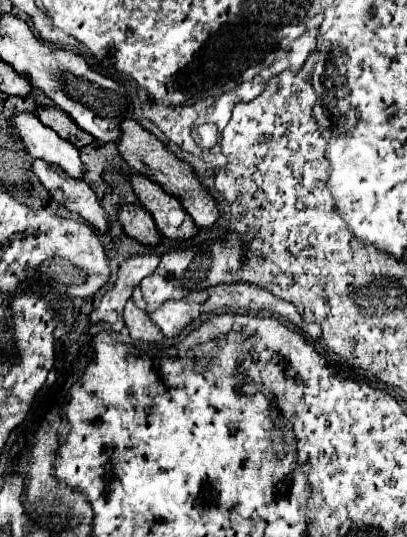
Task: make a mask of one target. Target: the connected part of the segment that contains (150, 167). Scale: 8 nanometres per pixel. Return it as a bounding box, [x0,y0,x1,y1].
[115,118,219,226]

